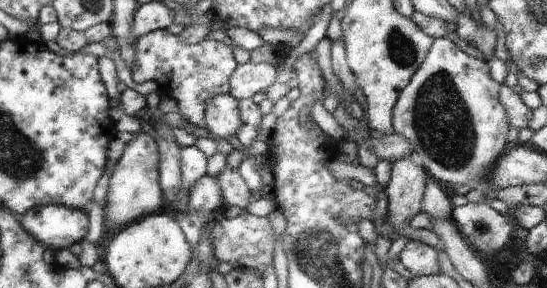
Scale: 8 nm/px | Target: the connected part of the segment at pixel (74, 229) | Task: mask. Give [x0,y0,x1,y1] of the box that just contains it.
[20,205,89,253]

